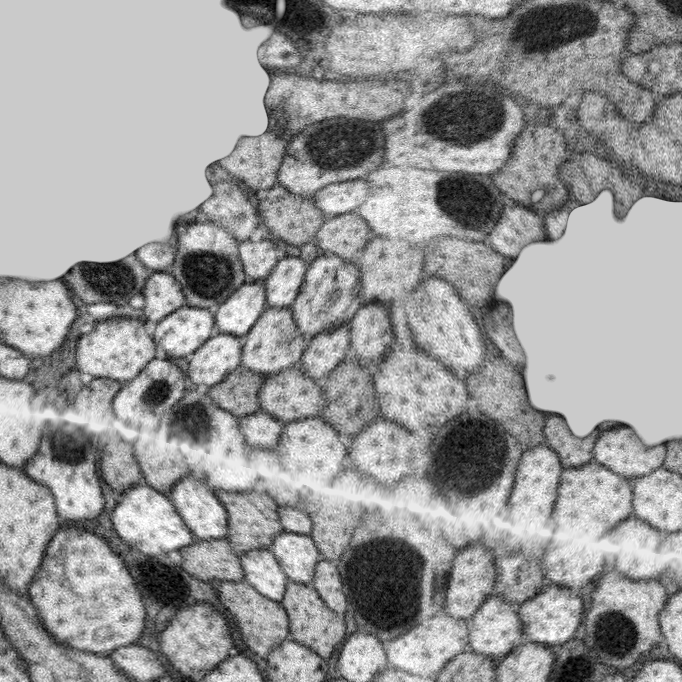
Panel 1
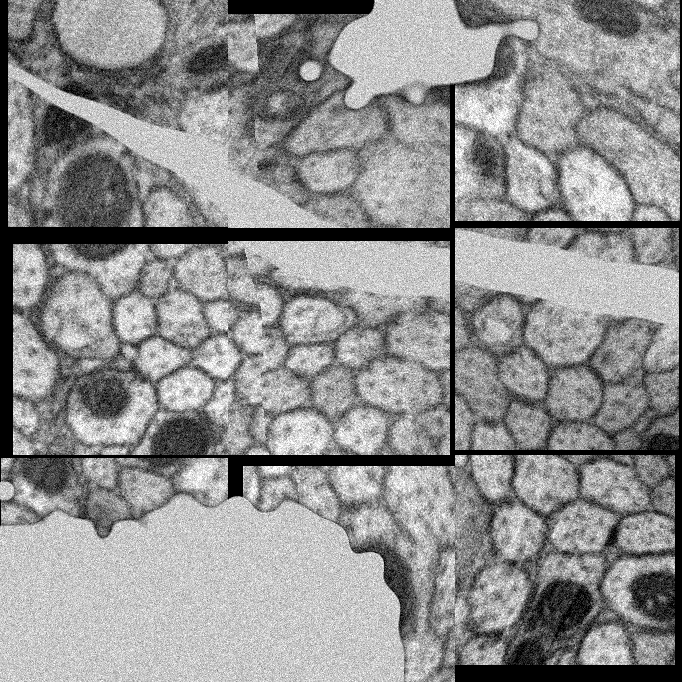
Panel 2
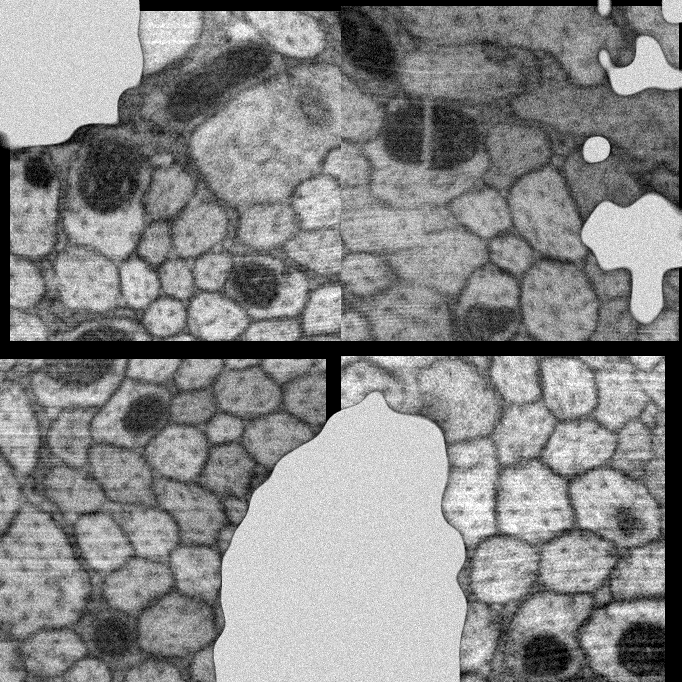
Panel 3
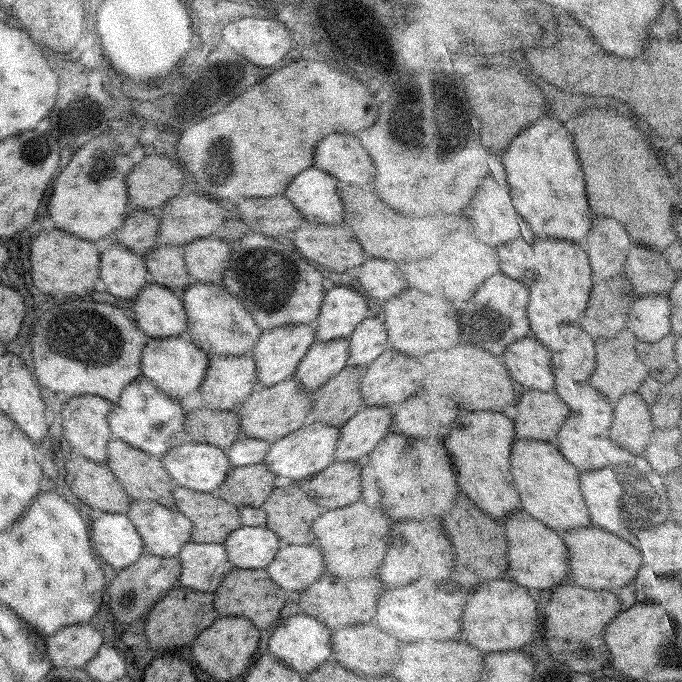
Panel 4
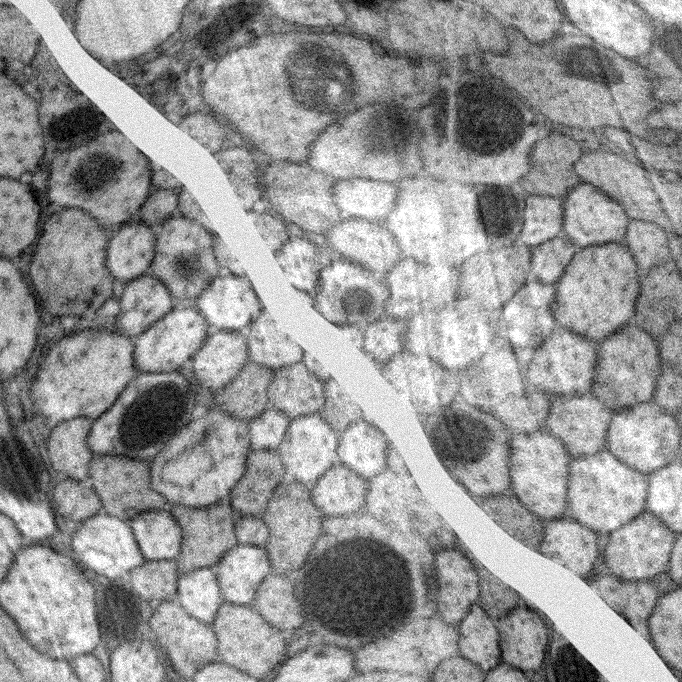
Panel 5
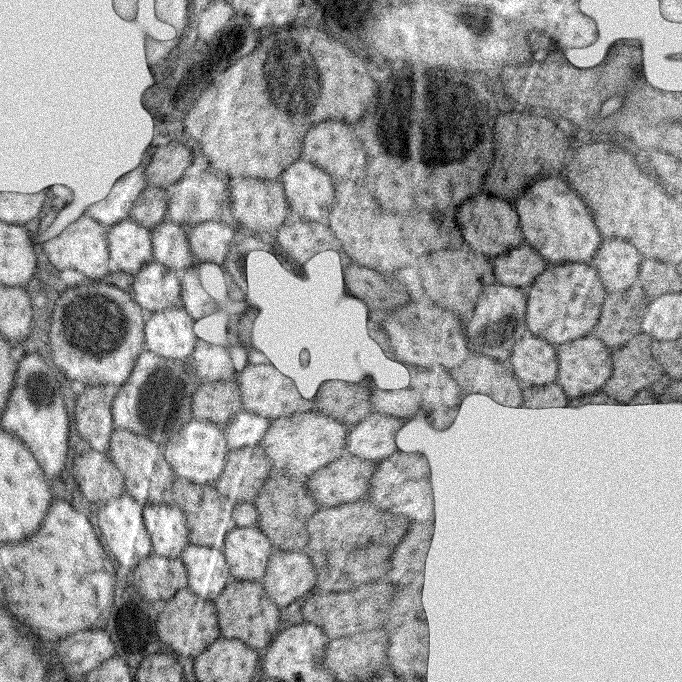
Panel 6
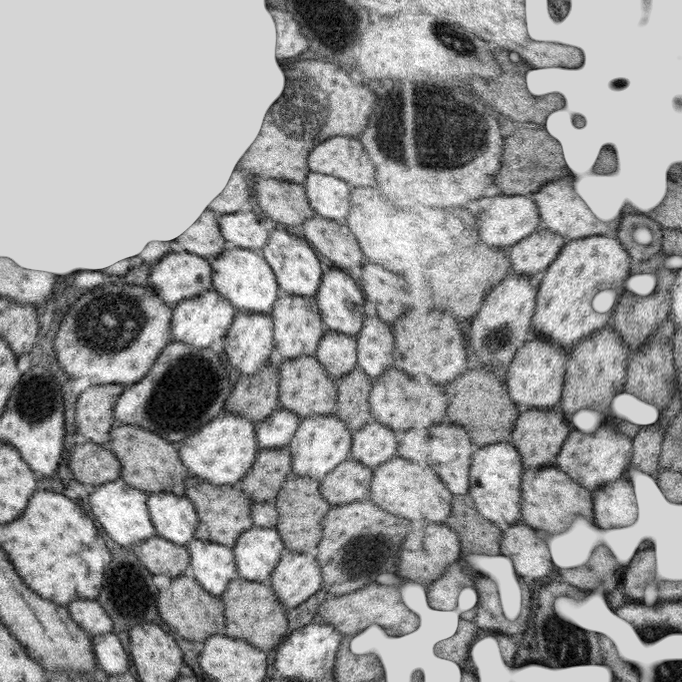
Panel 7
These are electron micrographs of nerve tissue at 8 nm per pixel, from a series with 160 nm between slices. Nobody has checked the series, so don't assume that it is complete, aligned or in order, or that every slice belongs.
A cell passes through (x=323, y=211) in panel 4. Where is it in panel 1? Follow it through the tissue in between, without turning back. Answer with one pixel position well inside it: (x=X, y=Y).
(x=337, y=199)

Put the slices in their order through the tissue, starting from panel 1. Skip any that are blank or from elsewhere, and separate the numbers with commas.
1, 5, 2, 7, 6, 3, 4

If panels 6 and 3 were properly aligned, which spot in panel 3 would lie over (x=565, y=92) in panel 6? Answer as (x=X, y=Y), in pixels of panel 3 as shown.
(x=556, y=108)

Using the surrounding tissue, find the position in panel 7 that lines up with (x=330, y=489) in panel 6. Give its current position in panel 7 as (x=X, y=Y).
(x=334, y=492)

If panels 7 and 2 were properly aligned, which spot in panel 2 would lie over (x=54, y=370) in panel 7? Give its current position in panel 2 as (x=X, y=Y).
(x=63, y=441)

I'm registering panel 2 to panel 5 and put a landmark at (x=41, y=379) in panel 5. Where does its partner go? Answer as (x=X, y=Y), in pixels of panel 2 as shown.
(x=81, y=411)

